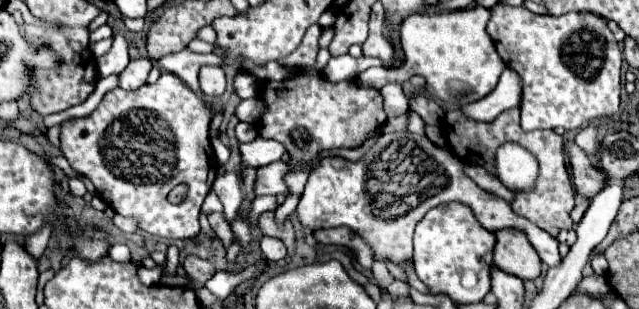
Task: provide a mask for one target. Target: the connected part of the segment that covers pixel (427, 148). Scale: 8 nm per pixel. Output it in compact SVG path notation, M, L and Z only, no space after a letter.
M408 131L382 133L358 161L348 161L342 157L322 159L310 171L296 211L300 223L312 231L340 225L354 229L370 243L374 249L374 259L390 259L392 263L400 265L406 259L412 259L412 235L416 223L432 207L452 201L468 205L478 223L492 233L506 227L524 231L548 267L554 267L558 261L562 261L558 253L558 239L550 237L528 219L518 217L502 197L480 189L464 173L464 163L448 149L436 147L428 141L428 137Z

